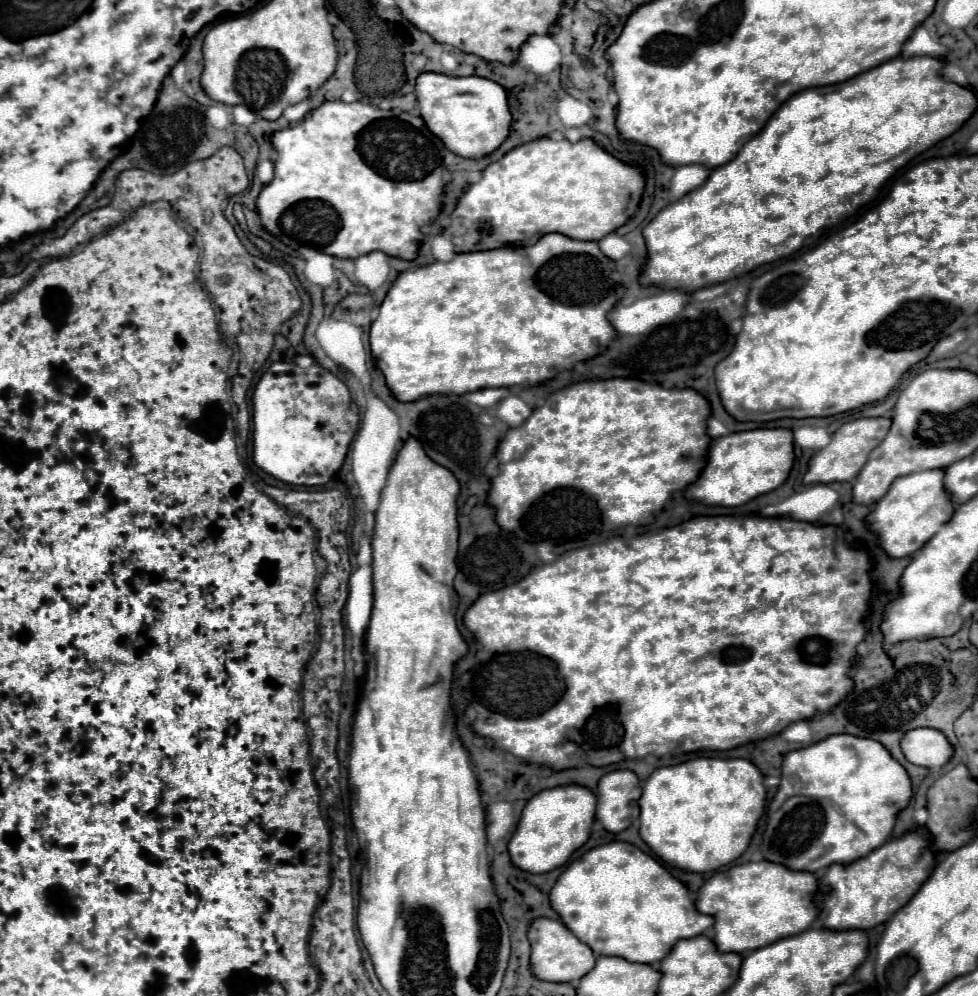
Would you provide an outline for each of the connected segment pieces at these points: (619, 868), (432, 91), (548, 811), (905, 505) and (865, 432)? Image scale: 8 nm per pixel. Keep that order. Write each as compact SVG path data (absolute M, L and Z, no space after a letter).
M612 841L586 851L566 867L550 891L552 909L560 915L562 923L594 951L594 955L614 955L646 965L660 963L660 959L672 949L672 943L696 937L712 927L712 919L700 915L692 903L694 901L684 883L674 879L656 859L640 851L636 845L622 841Z
M420 73L416 79L416 101L420 117L446 149L460 157L482 157L498 149L510 133L510 109L502 85L482 77L448 77L442 73Z
M564 785L540 791L522 809L518 827L508 841L512 865L528 873L548 873L556 867L562 867L570 855L590 837L594 813L596 797L582 785Z
M920 471L896 479L888 493L876 501L868 513L866 525L878 535L878 543L890 559L914 555L924 545L924 539L930 539L940 529L940 523L946 523L948 515L952 515L954 507L944 499L940 475L944 475L944 471Z
M870 417L870 419L856 419L844 423L834 435L832 441L816 451L808 463L808 473L804 475L804 485L814 483L834 483L834 481L852 481L856 477L856 471L864 465L864 459L868 459L868 451L884 439L884 431L888 431L888 419L884 417Z

